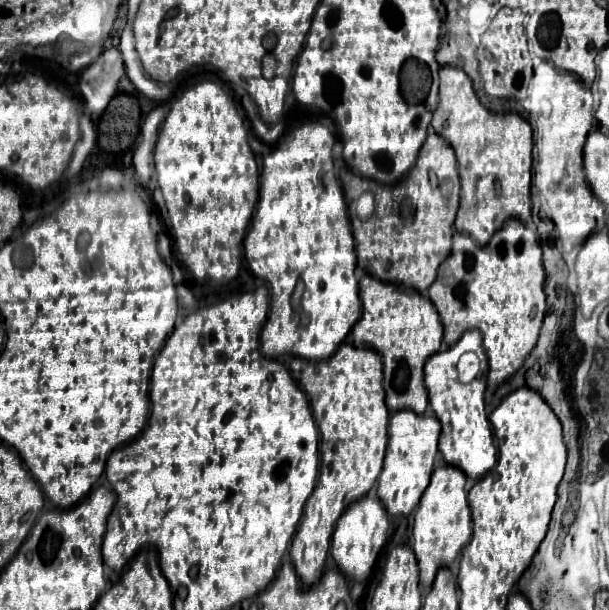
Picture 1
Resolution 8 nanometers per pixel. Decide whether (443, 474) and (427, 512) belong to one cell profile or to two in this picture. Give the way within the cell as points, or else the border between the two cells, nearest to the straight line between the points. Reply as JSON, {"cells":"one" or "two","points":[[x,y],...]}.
{"cells":"one","points":[[435,493]]}

